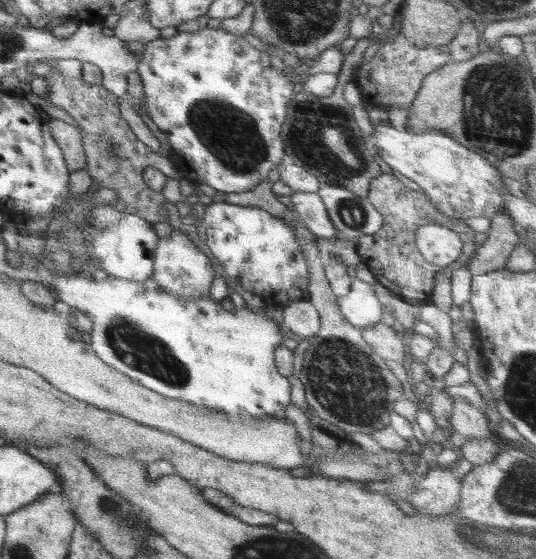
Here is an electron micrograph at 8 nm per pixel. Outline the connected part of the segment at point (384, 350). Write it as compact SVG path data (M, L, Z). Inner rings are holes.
M379 321L371 327L361 328L361 335L384 360L391 359L401 364L410 360L406 339L397 338L397 332L391 326Z

